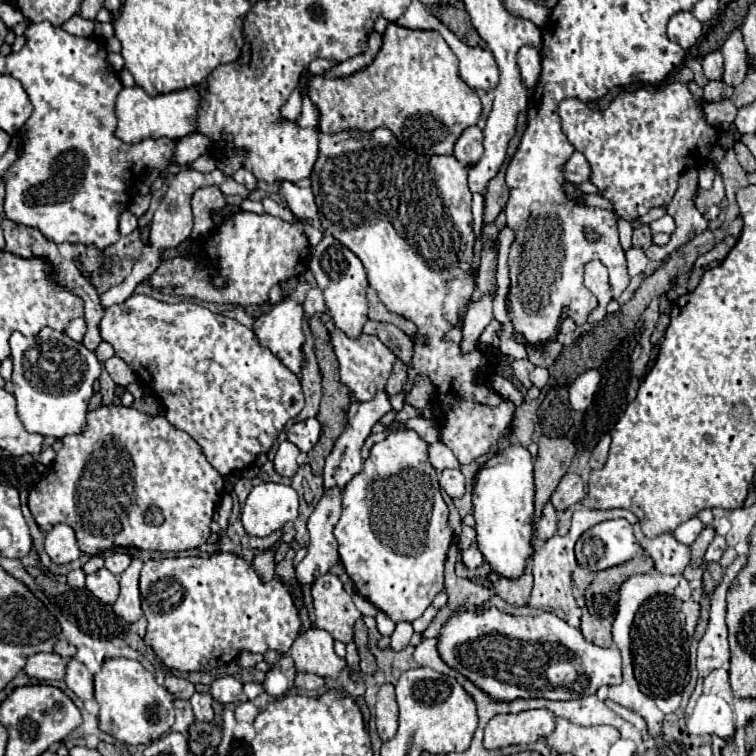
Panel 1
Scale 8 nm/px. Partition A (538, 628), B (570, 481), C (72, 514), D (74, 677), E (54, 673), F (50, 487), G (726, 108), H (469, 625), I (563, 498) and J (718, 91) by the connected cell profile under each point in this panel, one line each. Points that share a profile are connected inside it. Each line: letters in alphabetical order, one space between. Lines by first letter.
A H
B I
C F
D
E
G
J

